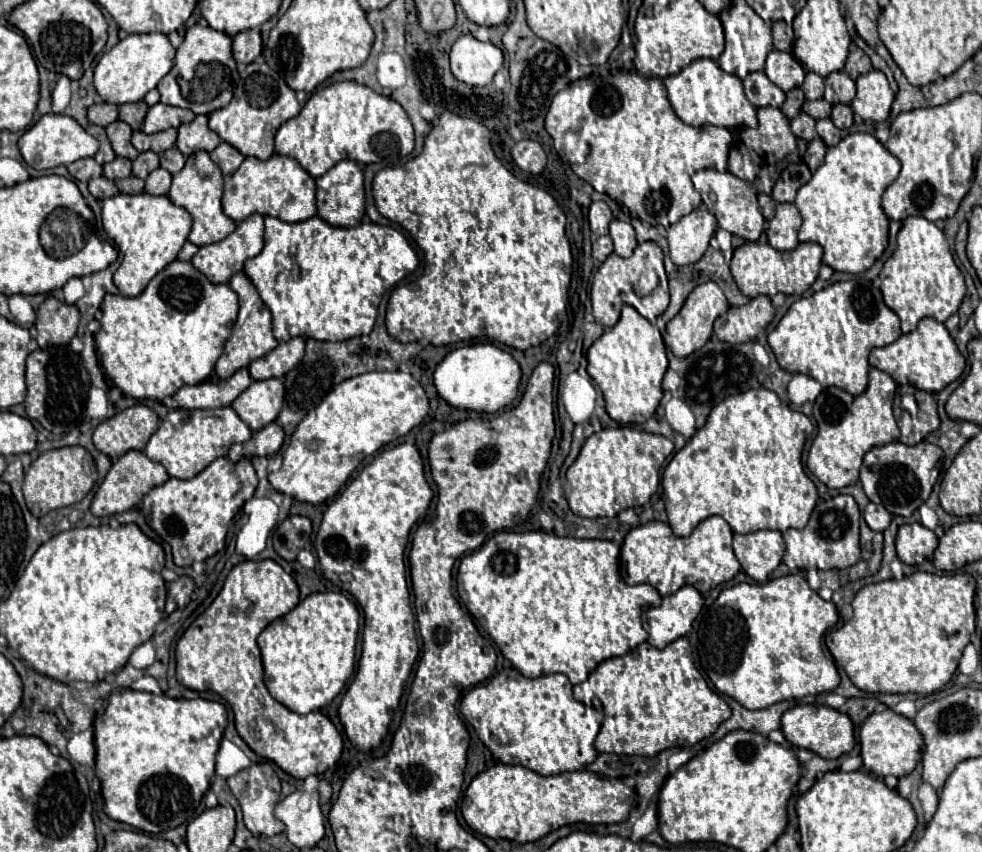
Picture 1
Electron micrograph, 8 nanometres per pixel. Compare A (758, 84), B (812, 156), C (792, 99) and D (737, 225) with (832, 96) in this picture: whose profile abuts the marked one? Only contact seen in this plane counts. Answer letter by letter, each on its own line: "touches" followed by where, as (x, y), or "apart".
A: apart
B: apart
C: apart
D: apart

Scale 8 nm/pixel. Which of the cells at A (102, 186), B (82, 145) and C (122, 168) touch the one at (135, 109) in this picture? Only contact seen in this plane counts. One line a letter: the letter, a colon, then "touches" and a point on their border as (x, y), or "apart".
A: apart
B: apart
C: apart

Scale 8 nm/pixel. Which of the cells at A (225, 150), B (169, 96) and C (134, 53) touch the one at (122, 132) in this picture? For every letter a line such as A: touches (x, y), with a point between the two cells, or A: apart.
A: apart
B: apart
C: apart

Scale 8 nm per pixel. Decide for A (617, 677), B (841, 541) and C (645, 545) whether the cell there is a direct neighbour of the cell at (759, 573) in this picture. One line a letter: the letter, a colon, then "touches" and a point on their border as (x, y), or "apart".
A: apart
B: touches (784, 547)
C: touches (735, 553)

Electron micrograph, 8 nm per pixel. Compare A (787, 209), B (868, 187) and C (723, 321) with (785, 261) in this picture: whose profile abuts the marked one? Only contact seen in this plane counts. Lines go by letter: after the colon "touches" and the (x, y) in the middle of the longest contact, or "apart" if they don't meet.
A: touches (782, 250)
B: touches (819, 244)
C: touches (761, 294)

